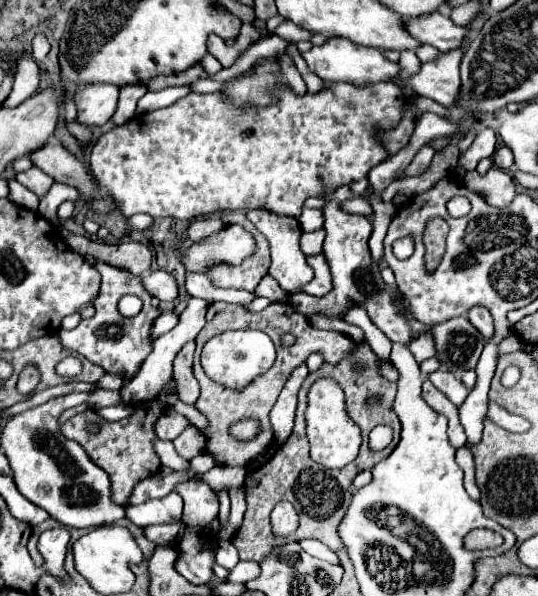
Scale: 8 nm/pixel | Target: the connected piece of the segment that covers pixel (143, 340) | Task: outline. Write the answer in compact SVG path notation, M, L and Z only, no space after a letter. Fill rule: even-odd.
M84 256L84 260L92 268L96 268L102 276L100 294L94 300L96 314L90 320L82 320L78 324L78 328L74 328L74 330L60 330L58 332L60 342L64 348L74 350L74 352L82 354L84 358L88 358L92 364L102 366L106 370L106 374L120 374L124 380L132 380L138 374L146 356L152 352L150 330L152 330L152 324L162 310L152 306L152 297L148 296L140 276L134 276L132 272L126 272L124 268L114 268L98 258L92 258L92 256ZM126 294L136 294L138 298L142 298L142 312L134 318L126 318L118 312L118 300Z

